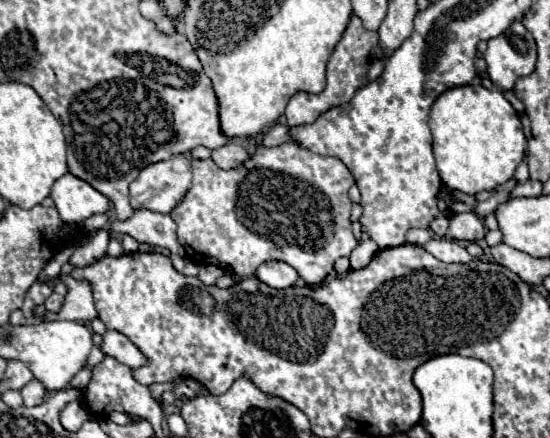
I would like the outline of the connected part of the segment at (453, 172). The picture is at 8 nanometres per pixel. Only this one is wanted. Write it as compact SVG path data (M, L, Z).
M480 82L446 90L430 110L430 130L440 178L462 194L494 190L508 182L524 160L526 136L516 110L500 90L486 90Z

